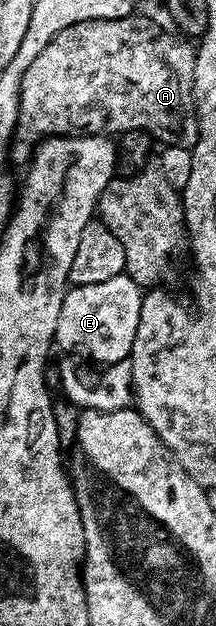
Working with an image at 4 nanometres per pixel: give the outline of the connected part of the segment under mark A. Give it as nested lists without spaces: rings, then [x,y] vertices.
[[[137,16],[127,18],[95,18],[94,20],[82,20],[78,24],[70,24],[38,52],[34,64],[26,68],[26,72],[20,81],[20,120],[19,129],[29,130],[32,134],[39,136],[119,136],[127,130],[145,130],[152,135],[157,143],[170,146],[192,147],[198,140],[198,124],[196,123],[196,103],[192,92],[192,81],[194,80],[194,64],[196,55],[191,41],[181,40],[175,33],[163,34],[156,26],[143,22]]]

